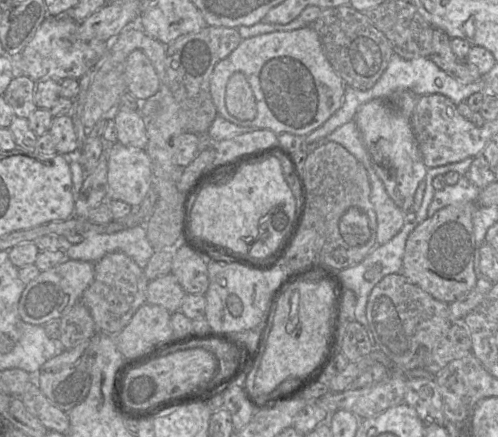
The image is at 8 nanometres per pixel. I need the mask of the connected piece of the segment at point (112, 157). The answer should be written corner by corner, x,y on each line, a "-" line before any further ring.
120,142
108,145
108,199
120,200
137,208
153,184
152,164
146,149
128,147

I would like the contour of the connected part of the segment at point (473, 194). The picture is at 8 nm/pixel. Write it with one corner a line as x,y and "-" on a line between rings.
462,175
455,185
446,185
442,190
435,191
428,208
428,217
449,205
463,205
478,199
482,189
474,185
466,175

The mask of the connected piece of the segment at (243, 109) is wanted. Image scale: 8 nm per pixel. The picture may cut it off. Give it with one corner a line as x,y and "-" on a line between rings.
235,72
228,80
225,95
226,108
239,120
253,120
257,115
255,95
242,72

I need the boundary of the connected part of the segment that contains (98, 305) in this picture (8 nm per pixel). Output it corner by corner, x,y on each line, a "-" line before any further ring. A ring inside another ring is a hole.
122,252
109,253
95,263
94,279
84,291
80,302
89,310
98,332
115,336
146,303
148,284
144,269
132,258

